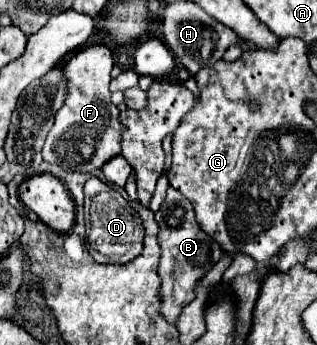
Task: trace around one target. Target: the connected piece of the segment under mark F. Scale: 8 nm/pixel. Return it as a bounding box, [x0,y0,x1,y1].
[42,45,122,173]

